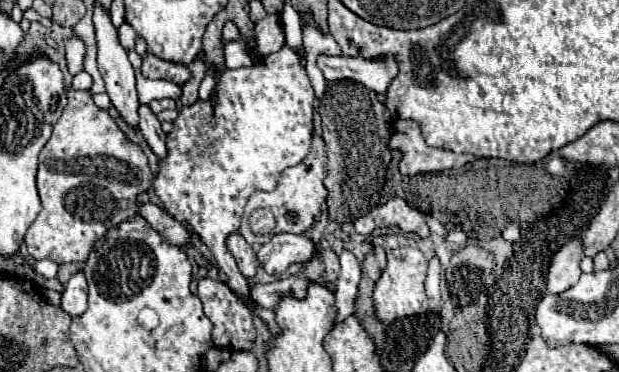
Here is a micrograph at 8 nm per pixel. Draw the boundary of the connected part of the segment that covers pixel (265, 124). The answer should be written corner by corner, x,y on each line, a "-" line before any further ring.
283,46
279,52
267,56
263,64
257,64
257,66
251,66
251,68
235,68
235,70
227,70
227,68
225,68
225,70
219,74
217,86
215,86
215,90
211,92
209,100
197,100
197,102
191,104
191,106
179,108
179,116
173,120
173,130
167,134
167,156
165,156
165,160
159,160
159,172
157,172
155,180
153,180
155,194
157,194
159,200
163,202
167,214
171,214
171,216
173,216
175,220
179,220
179,222
187,222
187,224
193,228
193,232
199,236
199,240
201,240
201,242
211,250
211,254
215,256
219,268
229,276
229,282
227,282
227,284
231,286
231,290
233,290
237,296
241,296
241,298
243,298
245,294
249,294
249,284
247,284
247,280
241,276
241,272
239,272
239,268
237,268
237,262
235,262
235,258
231,256
231,252
227,250
227,244
225,244
225,242
227,242
227,238
229,238
231,234
235,234
235,232
239,230
239,220
241,220
243,206
245,206
247,198
249,198
253,192
257,192
257,190
275,190
277,180
279,180
279,174
281,174
287,166
299,164
299,162
309,154
309,150
311,150
311,138
313,138
313,100
315,100
315,98
313,98
313,88
311,88
311,84
309,84
309,78
307,78
307,74
305,74
305,68
299,64
299,58
297,58
297,54
295,54
293,50
287,48
287,46

